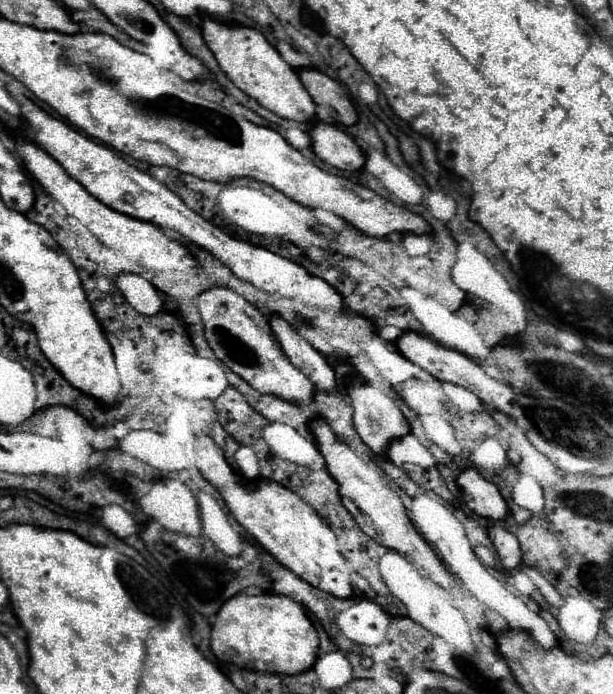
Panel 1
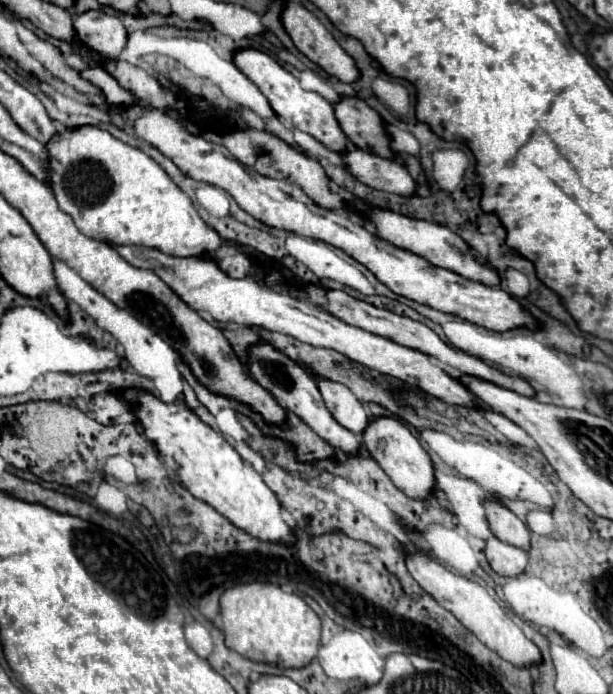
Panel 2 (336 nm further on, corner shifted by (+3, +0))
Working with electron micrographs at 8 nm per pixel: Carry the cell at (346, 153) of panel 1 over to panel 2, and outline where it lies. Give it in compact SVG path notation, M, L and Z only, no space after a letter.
M347 148L345 152L341 152L341 158L349 174L353 174L359 182L375 190L393 192L401 196L411 196L415 192L413 178L397 160L381 158L361 148Z

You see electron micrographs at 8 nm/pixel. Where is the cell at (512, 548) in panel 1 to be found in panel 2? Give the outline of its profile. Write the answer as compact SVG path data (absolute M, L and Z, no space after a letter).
M491 536L487 540L487 548L485 548L487 560L491 564L491 568L501 574L501 576L517 576L525 570L527 566L527 550L511 546L507 542L497 540L495 536Z

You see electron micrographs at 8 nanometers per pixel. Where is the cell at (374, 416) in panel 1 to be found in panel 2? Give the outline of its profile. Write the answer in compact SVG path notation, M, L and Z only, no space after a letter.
M391 416L371 418L371 422L363 430L363 446L371 454L371 458L385 470L385 474L393 480L393 484L399 490L405 490L405 494L409 494L411 498L429 498L431 496L433 486L435 486L431 458L401 420L391 418Z

